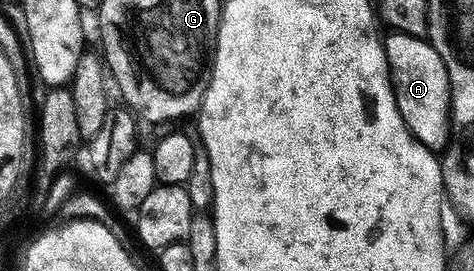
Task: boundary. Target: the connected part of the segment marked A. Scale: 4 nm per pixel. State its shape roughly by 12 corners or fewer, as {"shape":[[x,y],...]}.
{"shape":[[429,38],[384,39],[396,105],[431,151],[450,134],[448,69]]}

